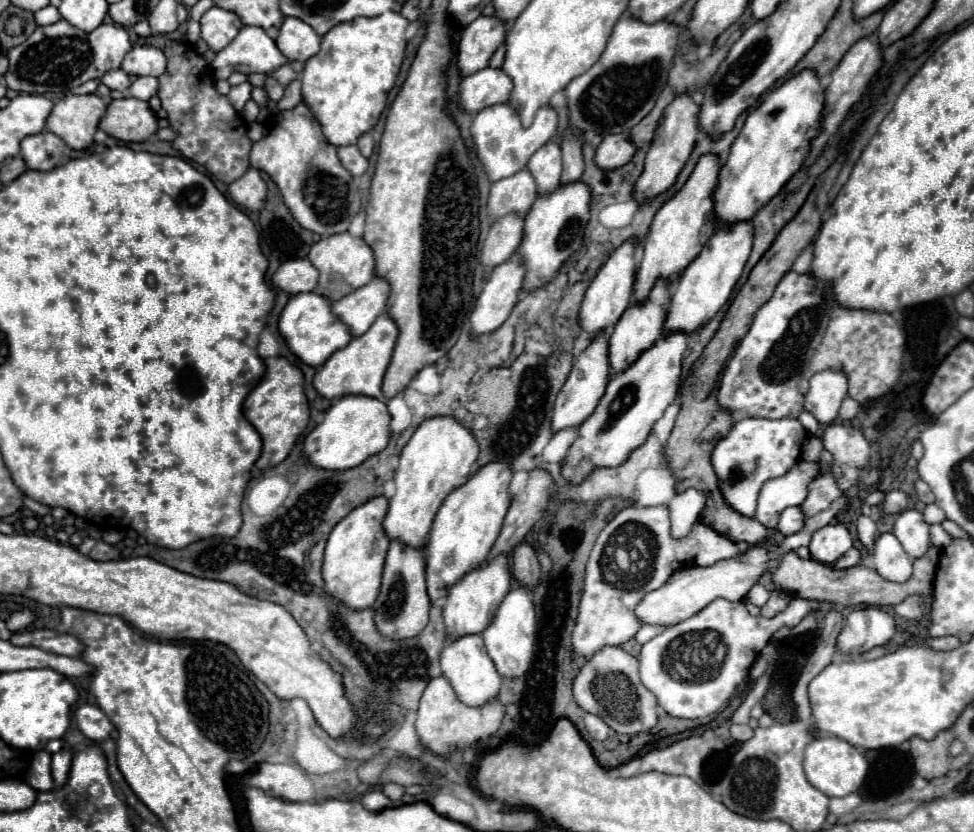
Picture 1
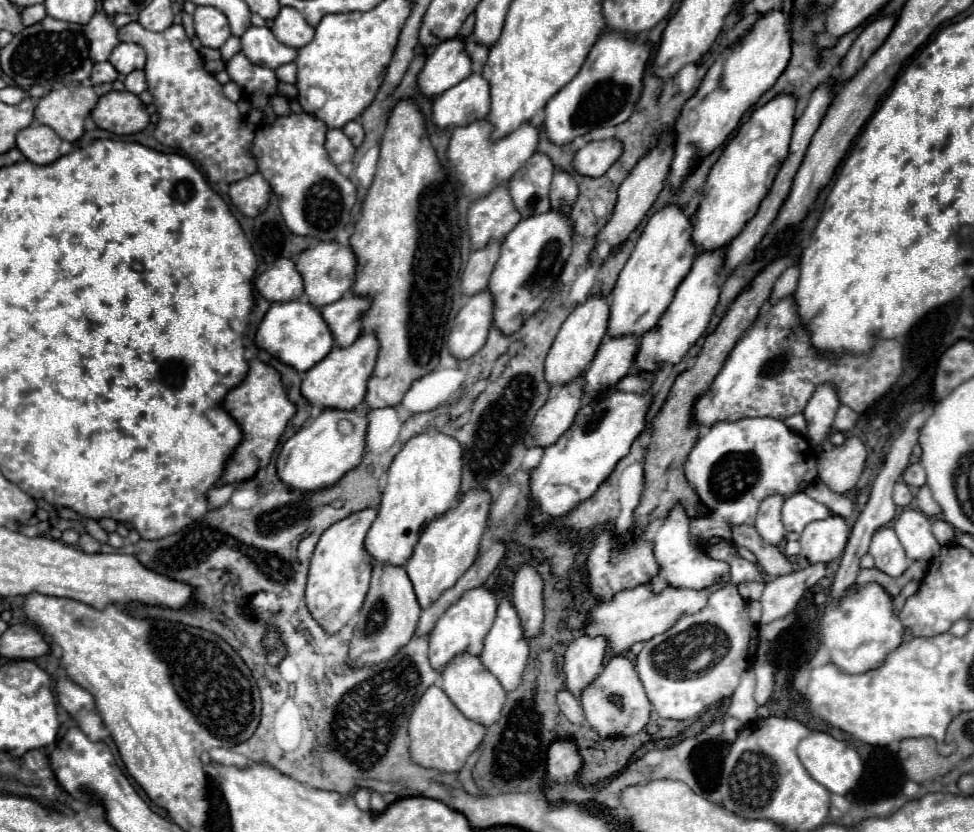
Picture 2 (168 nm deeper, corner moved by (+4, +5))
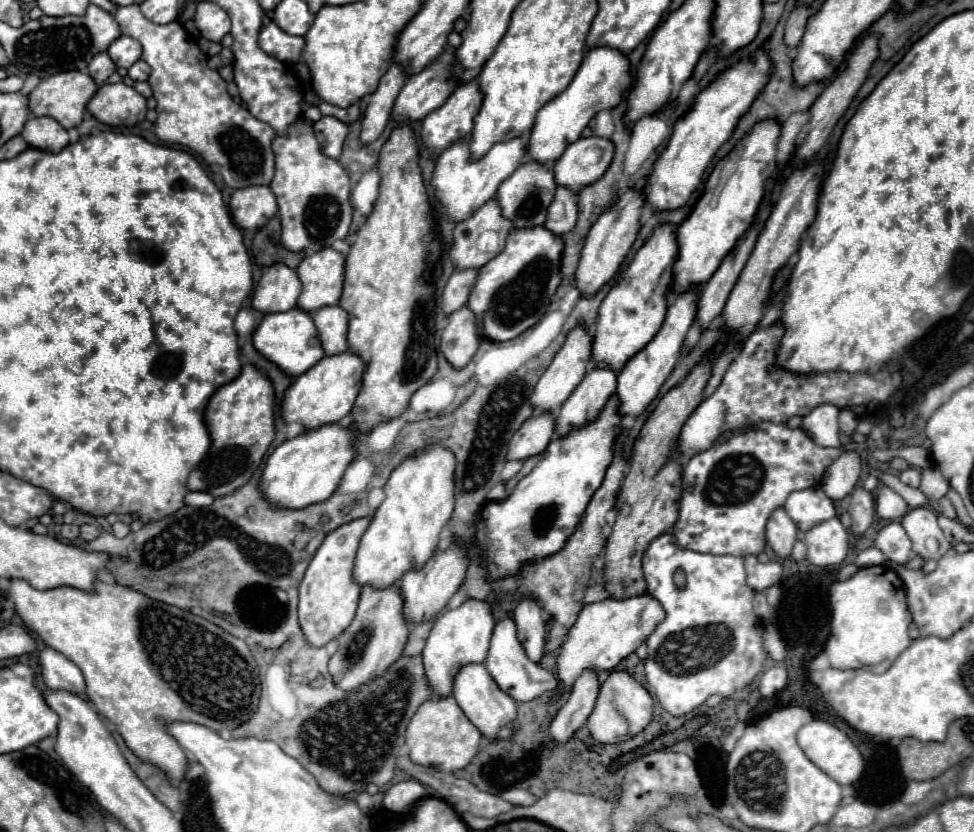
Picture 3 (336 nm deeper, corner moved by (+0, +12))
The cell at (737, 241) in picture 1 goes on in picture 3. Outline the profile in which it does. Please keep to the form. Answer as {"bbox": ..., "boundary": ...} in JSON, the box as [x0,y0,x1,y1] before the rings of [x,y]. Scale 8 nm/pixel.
{"bbox":[616,286,700,416],"boundary":[[[694,286],[692,290],[684,292],[682,296],[674,296],[668,304],[666,320],[664,320],[660,332],[652,338],[652,342],[646,348],[642,348],[634,358],[630,358],[628,364],[622,368],[622,372],[618,374],[616,396],[620,400],[620,404],[618,404],[618,414],[620,416],[640,416],[640,414],[644,414],[646,408],[650,406],[650,402],[658,396],[660,386],[664,384],[664,380],[674,370],[674,364],[680,356],[680,348],[684,344],[686,332],[694,324],[696,308],[698,308],[696,306],[698,296],[700,296],[700,286]]]}

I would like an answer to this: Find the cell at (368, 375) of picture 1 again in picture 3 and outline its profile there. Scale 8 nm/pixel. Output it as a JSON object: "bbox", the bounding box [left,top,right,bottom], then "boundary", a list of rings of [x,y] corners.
{"bbox":[282,352,364,430],"boundary":[[[352,352],[338,354],[338,356],[324,356],[308,372],[294,378],[294,382],[284,392],[284,398],[282,398],[284,422],[286,424],[298,422],[304,426],[304,430],[316,430],[320,426],[342,420],[346,414],[350,414],[354,406],[354,400],[360,390],[362,374],[364,374],[364,364]]]}

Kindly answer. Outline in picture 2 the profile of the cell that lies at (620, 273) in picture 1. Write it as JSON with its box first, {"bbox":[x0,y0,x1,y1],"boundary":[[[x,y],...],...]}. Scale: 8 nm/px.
{"bbox":[546,293,610,387],"boundary":[[[592,293],[588,299],[580,305],[574,307],[574,311],[568,315],[568,319],[562,323],[552,349],[546,357],[546,381],[550,387],[568,383],[570,379],[578,377],[582,371],[588,369],[590,361],[596,355],[598,345],[602,343],[606,331],[608,331],[608,321],[610,321],[610,299],[602,293]]]}

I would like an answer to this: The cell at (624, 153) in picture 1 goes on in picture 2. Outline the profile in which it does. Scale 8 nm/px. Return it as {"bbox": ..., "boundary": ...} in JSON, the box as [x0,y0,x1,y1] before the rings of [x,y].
{"bbox":[574,137,622,177],"boundary":[[[614,137],[602,141],[590,141],[576,153],[574,169],[580,175],[598,177],[604,175],[620,155],[622,155],[622,143]]]}

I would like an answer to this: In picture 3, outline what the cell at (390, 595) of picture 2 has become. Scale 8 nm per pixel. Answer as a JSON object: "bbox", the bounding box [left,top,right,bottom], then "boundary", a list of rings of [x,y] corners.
{"bbox":[328,586,408,692],"boundary":[[[396,586],[388,590],[362,588],[360,602],[352,624],[338,638],[338,650],[328,662],[334,684],[344,692],[356,692],[360,686],[370,684],[382,676],[400,656],[408,640],[408,626],[402,616],[402,596]]]}

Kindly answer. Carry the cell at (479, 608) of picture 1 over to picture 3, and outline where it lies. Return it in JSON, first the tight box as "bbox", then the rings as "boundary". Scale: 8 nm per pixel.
{"bbox":[422,600,494,696],"boundary":[[[466,600],[456,610],[444,610],[440,618],[436,618],[426,646],[422,650],[422,662],[426,672],[426,682],[432,688],[434,696],[450,696],[454,676],[466,664],[482,664],[490,646],[490,636],[494,630],[494,618],[488,604],[482,600]]]}

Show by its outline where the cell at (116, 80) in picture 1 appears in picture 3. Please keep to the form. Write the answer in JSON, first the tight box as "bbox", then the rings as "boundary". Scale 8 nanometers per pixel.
{"bbox":[88,52,116,86],"boundary":[[[106,52],[104,54],[96,54],[92,58],[92,62],[88,64],[88,74],[92,76],[92,80],[98,86],[102,86],[112,72],[116,72],[116,66],[114,66],[114,62],[110,60],[110,56]]]}

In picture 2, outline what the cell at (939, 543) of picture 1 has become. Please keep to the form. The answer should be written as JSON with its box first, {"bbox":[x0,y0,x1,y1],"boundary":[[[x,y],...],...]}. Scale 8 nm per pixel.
{"bbox":[934,519,954,541],"boundary":[[[936,519],[934,523],[934,537],[940,541],[940,539],[952,539],[954,537],[954,529],[946,523],[946,521],[940,521],[940,519]]]}

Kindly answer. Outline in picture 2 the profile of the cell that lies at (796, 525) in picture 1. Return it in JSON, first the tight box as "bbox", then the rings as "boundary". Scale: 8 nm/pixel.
{"bbox":[782,493,830,533],"boundary":[[[806,493],[790,495],[782,507],[782,523],[786,531],[800,533],[808,523],[830,517],[830,509],[810,499]]]}

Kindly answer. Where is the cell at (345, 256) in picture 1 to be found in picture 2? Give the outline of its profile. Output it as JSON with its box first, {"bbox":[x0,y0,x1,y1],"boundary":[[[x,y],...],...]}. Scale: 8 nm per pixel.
{"bbox":[296,241,356,307],"boundary":[[[320,241],[316,247],[306,249],[296,259],[298,271],[302,271],[304,277],[304,293],[310,303],[316,307],[330,305],[338,301],[344,293],[348,293],[356,281],[356,255],[348,245],[340,245],[334,241]]]}

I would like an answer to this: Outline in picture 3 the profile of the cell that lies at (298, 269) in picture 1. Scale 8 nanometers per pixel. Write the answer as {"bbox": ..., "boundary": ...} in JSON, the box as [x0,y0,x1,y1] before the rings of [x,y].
{"bbox":[252,264,302,314],"boundary":[[[274,264],[262,270],[262,278],[252,296],[252,308],[262,314],[288,312],[296,306],[300,290],[302,282],[292,268]]]}

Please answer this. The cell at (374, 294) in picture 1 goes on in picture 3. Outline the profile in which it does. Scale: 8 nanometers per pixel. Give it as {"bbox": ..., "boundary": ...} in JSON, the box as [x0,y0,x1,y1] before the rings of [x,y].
{"bbox":[312,306,348,356],"boundary":[[[326,306],[312,314],[314,326],[318,330],[320,344],[326,356],[342,354],[348,350],[346,344],[346,312],[338,306]]]}

